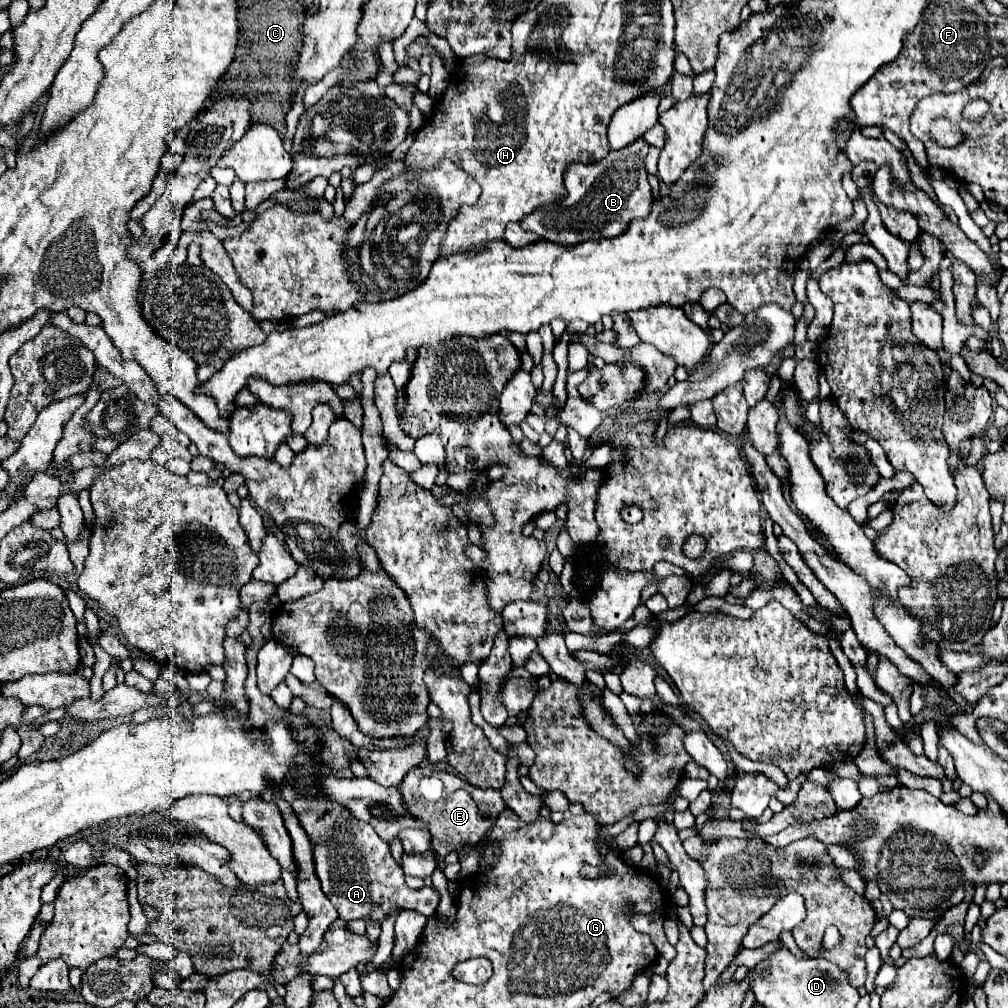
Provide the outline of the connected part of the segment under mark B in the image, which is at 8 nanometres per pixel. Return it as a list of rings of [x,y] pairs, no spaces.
[[[640,137],[632,145],[626,145],[620,151],[608,153],[608,157],[604,157],[604,161],[600,161],[596,165],[568,167],[568,173],[564,173],[568,197],[564,201],[558,201],[556,205],[544,205],[544,209],[536,209],[536,213],[530,213],[528,217],[524,217],[524,221],[520,223],[522,229],[534,231],[538,235],[538,239],[554,241],[558,245],[578,245],[582,241],[616,237],[618,233],[622,233],[626,229],[628,221],[632,221],[636,217],[646,217],[652,209],[654,197],[652,197],[652,189],[650,189],[648,173],[646,173],[646,165],[644,165],[648,151],[650,151],[650,145],[644,141],[644,137]]]

